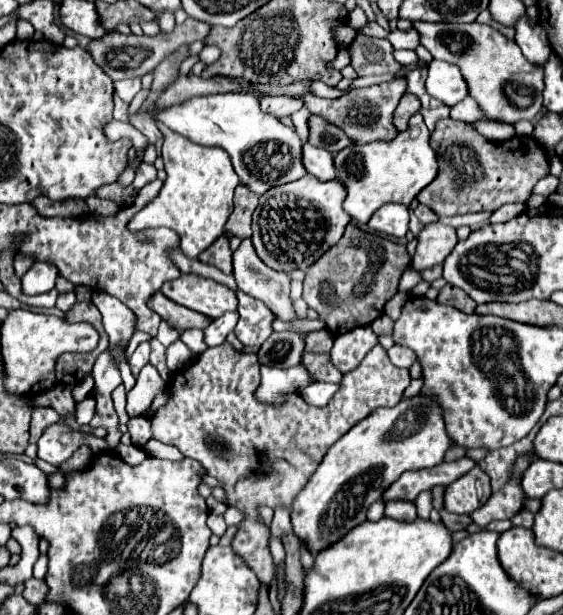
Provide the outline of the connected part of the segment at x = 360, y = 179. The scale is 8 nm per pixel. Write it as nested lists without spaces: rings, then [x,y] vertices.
[[[420,113],[412,117],[412,123],[420,127],[420,135],[416,139],[410,139],[410,131],[402,131],[390,141],[372,141],[366,145],[356,143],[336,155],[336,177],[344,181],[344,187],[348,189],[344,209],[360,223],[366,223],[372,213],[386,203],[402,203],[408,207],[410,201],[436,179],[438,161],[428,143],[430,131],[426,129]]]

